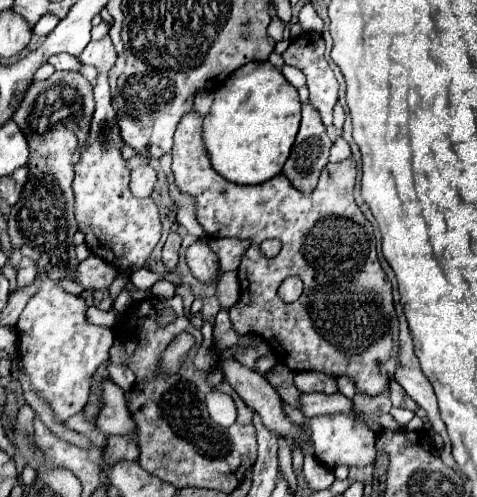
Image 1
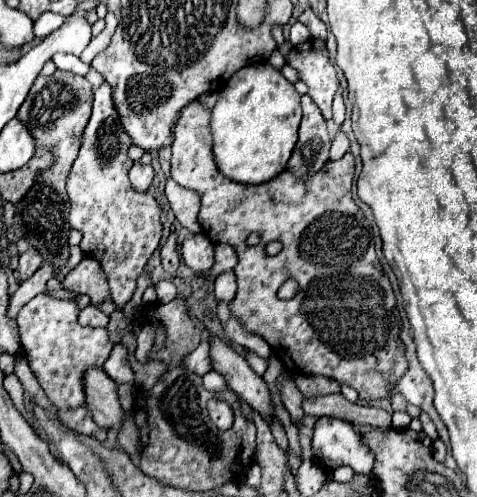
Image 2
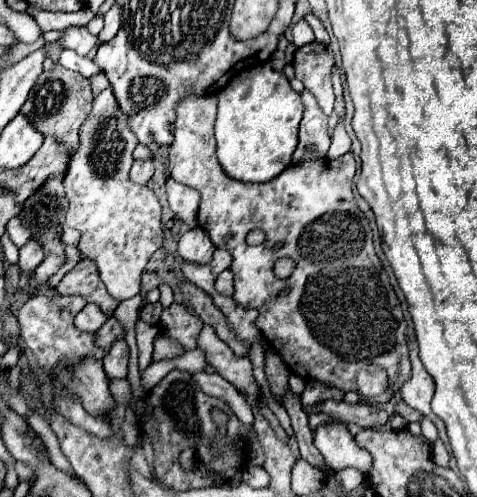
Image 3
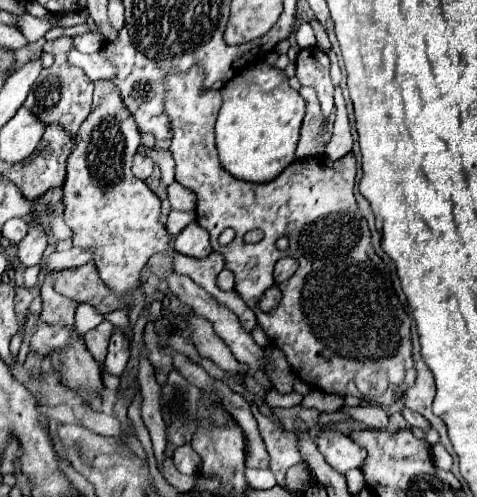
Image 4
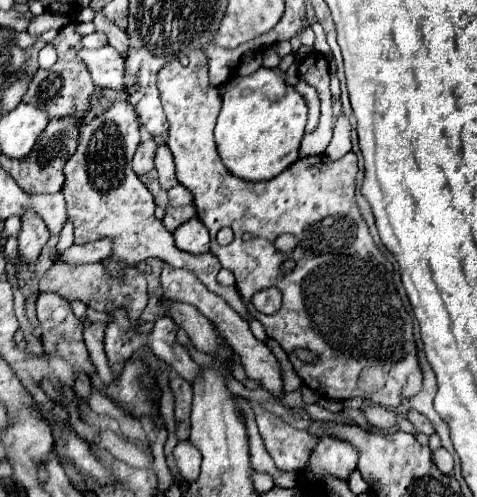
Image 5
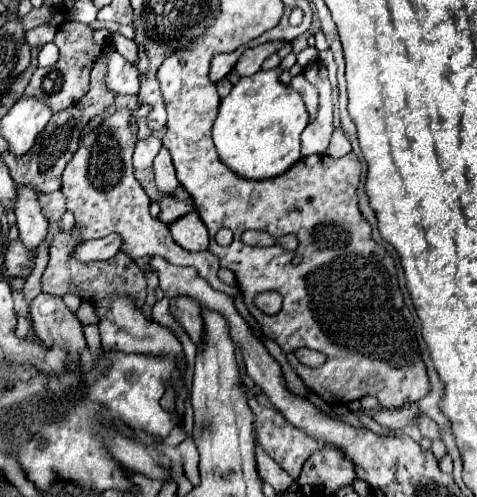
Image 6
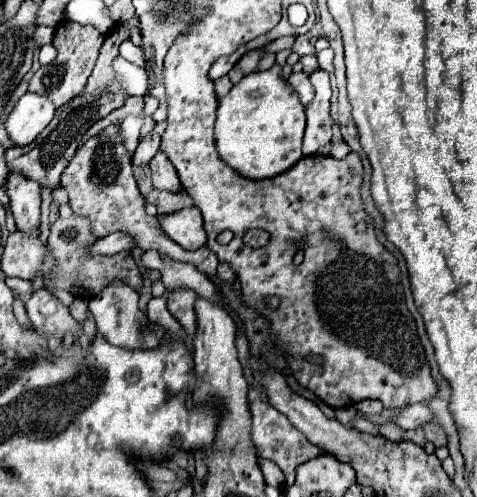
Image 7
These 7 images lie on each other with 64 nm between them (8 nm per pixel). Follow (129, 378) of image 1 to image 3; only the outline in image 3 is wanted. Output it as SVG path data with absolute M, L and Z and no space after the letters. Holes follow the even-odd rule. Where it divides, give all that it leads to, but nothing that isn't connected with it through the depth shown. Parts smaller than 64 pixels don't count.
M116 340L110 352L104 356L104 370L108 378L126 378L128 366L128 346L124 340Z

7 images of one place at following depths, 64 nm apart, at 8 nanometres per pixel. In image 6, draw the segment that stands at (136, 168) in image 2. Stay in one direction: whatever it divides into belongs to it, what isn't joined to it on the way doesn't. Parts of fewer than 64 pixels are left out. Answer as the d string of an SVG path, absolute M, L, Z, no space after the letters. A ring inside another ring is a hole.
M148 136L146 140L138 140L136 142L136 150L134 150L134 168L142 170L142 168L150 168L158 150L162 148L162 142L154 136Z

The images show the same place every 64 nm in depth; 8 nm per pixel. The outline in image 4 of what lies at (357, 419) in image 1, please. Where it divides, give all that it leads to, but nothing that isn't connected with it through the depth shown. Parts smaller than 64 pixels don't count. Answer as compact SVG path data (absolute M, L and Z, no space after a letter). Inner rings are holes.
M324 430L318 434L318 450L326 462L336 468L340 474L346 474L352 468L360 468L364 460L364 450L354 444L346 434L336 430Z

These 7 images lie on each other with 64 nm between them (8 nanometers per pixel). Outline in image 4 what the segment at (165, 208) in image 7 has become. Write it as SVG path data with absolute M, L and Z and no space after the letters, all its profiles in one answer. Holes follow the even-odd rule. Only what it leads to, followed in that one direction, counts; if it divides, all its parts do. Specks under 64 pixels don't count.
M170 210L168 220L166 220L166 230L176 236L184 226L188 226L192 220L196 220L196 214L190 212L180 212L180 210Z

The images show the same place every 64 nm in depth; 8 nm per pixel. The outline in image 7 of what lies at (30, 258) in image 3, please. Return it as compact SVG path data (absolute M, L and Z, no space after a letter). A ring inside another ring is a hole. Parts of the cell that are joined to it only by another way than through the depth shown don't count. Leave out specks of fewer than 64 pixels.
M10 172L4 184L10 198L10 210L16 226L22 232L32 232L40 226L40 184L24 178L18 172Z

